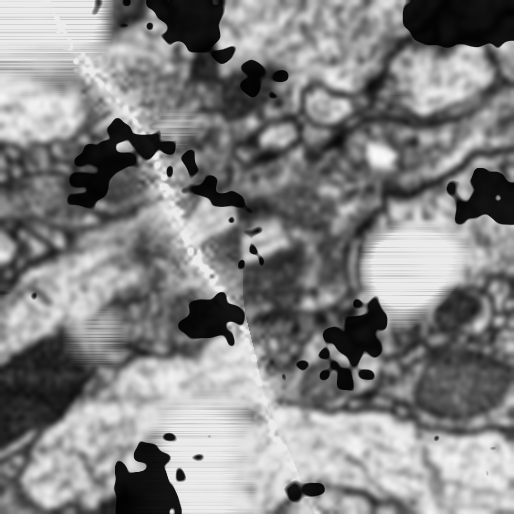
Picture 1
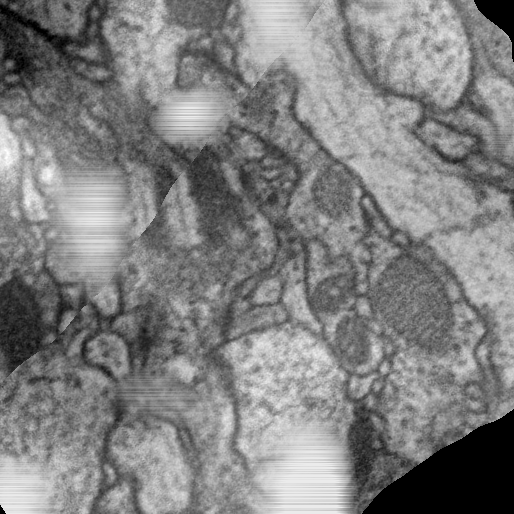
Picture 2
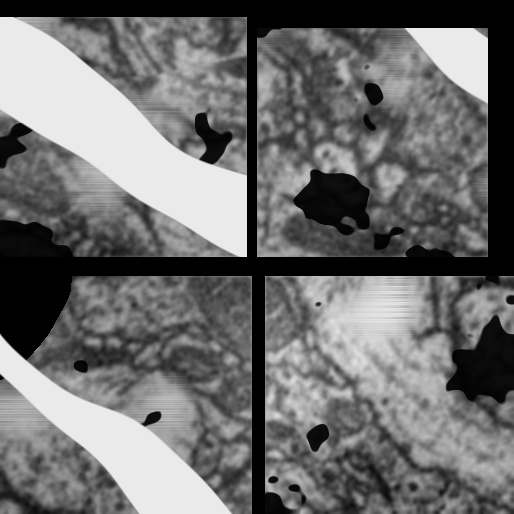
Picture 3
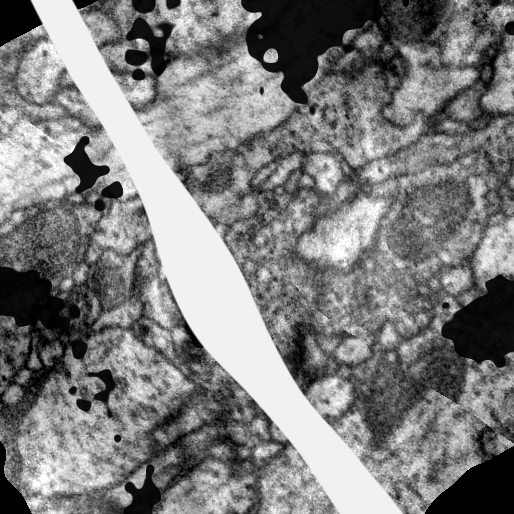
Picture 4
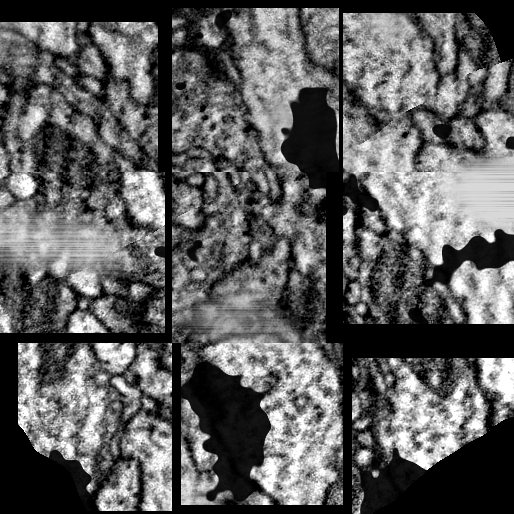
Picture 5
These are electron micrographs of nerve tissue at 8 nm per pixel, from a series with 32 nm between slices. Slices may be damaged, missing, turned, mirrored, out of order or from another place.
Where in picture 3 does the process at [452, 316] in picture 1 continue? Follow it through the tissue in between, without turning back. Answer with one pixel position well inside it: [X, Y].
[189, 359]

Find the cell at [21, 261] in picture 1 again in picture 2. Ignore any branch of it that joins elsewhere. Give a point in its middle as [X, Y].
[92, 49]

